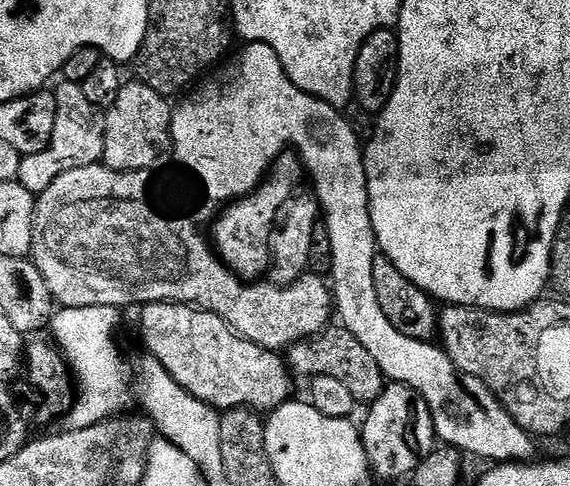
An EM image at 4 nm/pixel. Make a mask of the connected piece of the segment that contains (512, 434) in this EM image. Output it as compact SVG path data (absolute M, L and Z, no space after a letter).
M247 43L244 48L244 51L241 52L240 55L232 61L232 63L224 62L222 66L220 66L218 70L210 76L212 79L209 80L208 83L200 82L198 86L196 86L194 90L186 96L188 99L185 100L180 107L178 104L178 106L174 108L171 117L171 136L173 137L173 145L175 146L174 158L177 160L177 163L180 163L183 167L188 167L188 169L191 170L197 178L199 178L200 185L207 190L206 198L208 200L220 201L219 199L227 199L223 201L234 201L242 199L243 196L251 194L251 192L263 182L265 178L265 163L263 167L263 155L272 154L271 156L274 156L276 154L275 138L280 135L280 137L287 142L287 145L294 148L294 150L301 156L306 170L309 172L310 178L311 175L315 178L316 189L314 188L314 190L317 192L321 215L327 224L329 237L331 238L331 269L329 272L329 279L333 284L333 298L335 300L335 311L337 312L338 322L346 331L353 333L353 337L357 337L357 341L361 341L361 345L365 345L365 349L369 349L369 354L373 356L373 361L377 361L377 365L382 369L384 376L386 376L390 382L404 383L405 386L412 387L413 390L419 394L419 398L426 401L429 405L429 409L431 410L435 433L440 444L455 447L457 450L462 453L466 453L468 456L471 454L476 455L479 459L495 459L491 461L494 461L496 464L506 463L508 461L530 460L532 456L534 456L531 454L535 451L536 440L532 438L532 436L528 435L527 432L523 431L521 429L521 425L517 425L515 418L513 418L510 413L508 413L506 409L499 404L495 394L493 394L493 392L491 392L480 379L473 377L469 373L465 373L461 369L457 369L457 365L453 365L453 361L448 357L442 346L436 345L431 341L422 343L413 337L405 337L405 333L397 333L397 329L393 329L393 324L389 322L389 317L385 317L385 313L381 313L381 301L377 301L377 288L373 285L373 261L377 254L377 244L375 241L375 230L371 224L371 214L369 213L369 189L367 188L367 174L365 173L365 165L363 164L363 152L365 147L361 142L360 132L356 131L355 128L352 127L350 119L347 118L346 114L344 114L340 108L329 105L325 101L321 101L317 97L313 97L309 93L305 93L301 89L297 89L297 85L293 85L293 81L289 81L289 77L281 65L281 61L277 57L277 53L273 53L273 49L269 49L269 45L265 45L264 43Z

